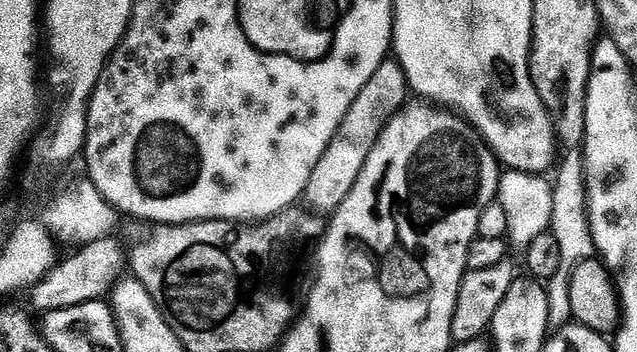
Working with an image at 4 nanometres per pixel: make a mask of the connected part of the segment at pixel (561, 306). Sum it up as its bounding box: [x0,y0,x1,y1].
[546,146,596,331]

